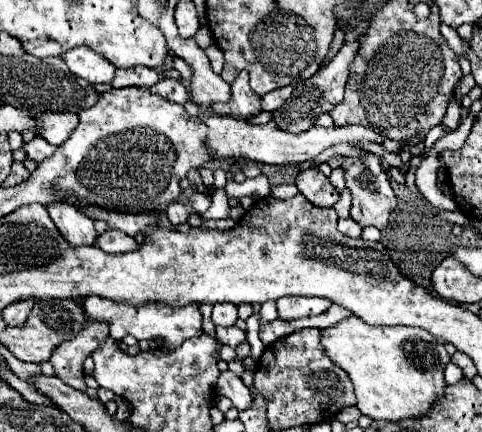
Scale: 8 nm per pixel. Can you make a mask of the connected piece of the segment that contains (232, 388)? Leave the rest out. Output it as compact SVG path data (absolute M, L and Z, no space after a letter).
M221 372L219 382L217 382L217 392L227 396L239 412L243 412L249 406L253 406L253 394L251 394L251 390L233 372Z

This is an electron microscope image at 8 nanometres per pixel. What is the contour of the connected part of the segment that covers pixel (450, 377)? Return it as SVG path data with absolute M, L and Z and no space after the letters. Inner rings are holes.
M447 364L445 366L445 382L447 384L457 384L459 380L463 380L463 372L461 372L461 368L457 368L455 364Z

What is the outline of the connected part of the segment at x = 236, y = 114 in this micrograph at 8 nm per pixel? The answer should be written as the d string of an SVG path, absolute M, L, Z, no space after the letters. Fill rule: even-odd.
M241 72L237 80L231 84L233 98L225 104L213 104L213 112L219 116L233 116L233 118L251 118L261 112L261 98L251 90L247 72Z

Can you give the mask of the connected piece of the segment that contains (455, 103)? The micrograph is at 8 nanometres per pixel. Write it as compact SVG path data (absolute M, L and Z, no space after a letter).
M451 98L449 108L447 108L447 114L445 114L445 118L443 118L441 124L445 124L451 130L455 130L459 126L459 122L461 122L461 110L463 110L461 102L457 98Z

